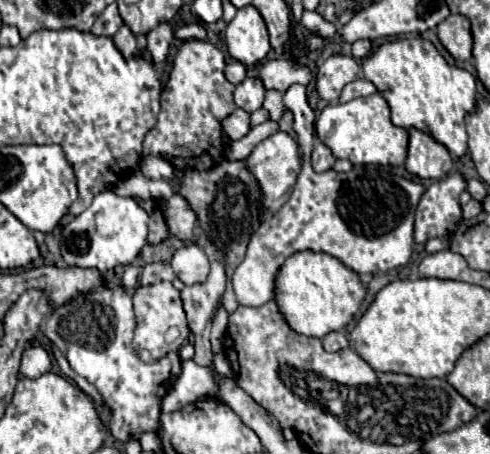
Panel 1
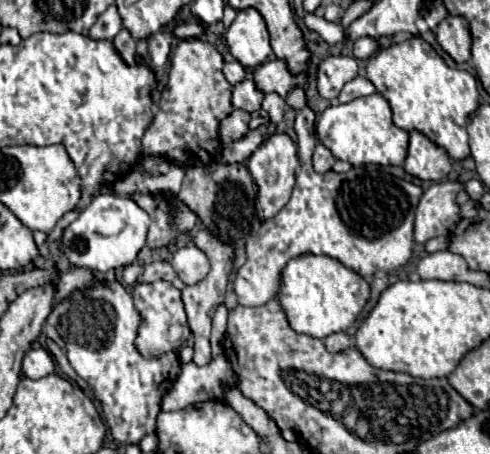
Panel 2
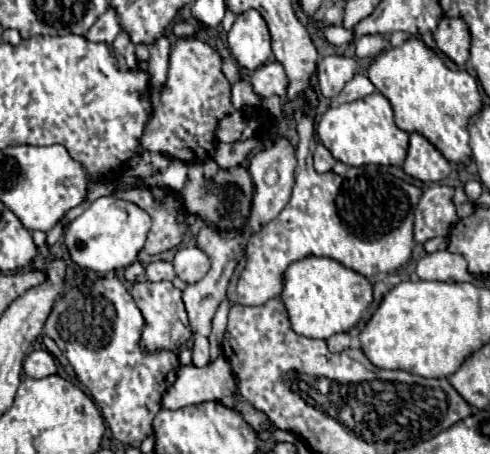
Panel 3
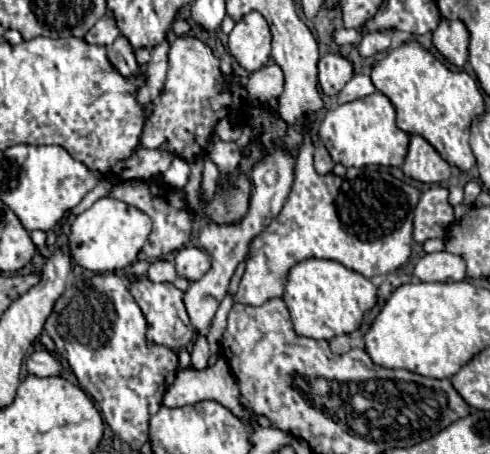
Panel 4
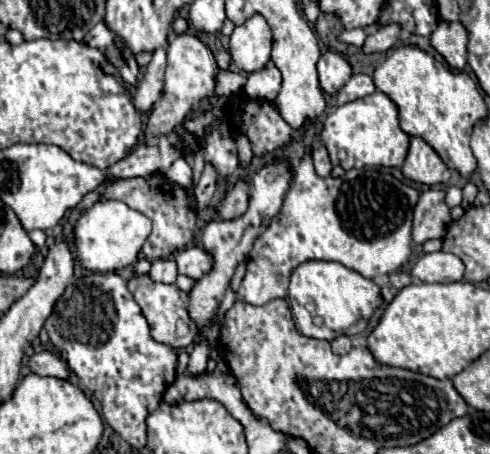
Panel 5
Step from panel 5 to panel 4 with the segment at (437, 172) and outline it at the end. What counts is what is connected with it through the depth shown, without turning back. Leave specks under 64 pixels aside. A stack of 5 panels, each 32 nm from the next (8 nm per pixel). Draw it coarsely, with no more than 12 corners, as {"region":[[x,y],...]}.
{"region":[[410,136],[402,172],[424,184],[450,178],[450,166],[422,136]]}

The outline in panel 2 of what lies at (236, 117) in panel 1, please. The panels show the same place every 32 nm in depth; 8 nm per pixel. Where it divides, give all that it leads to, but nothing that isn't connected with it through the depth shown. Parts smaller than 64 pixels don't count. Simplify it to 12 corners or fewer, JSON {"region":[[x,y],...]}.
{"region":[[234,110],[220,122],[222,142],[240,140],[250,116]]}

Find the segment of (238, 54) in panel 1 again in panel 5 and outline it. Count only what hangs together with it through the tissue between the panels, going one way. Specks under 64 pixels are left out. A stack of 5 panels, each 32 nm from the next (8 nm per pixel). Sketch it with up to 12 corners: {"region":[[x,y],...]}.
{"region":[[260,14],[230,36],[244,72],[270,62],[272,32]]}

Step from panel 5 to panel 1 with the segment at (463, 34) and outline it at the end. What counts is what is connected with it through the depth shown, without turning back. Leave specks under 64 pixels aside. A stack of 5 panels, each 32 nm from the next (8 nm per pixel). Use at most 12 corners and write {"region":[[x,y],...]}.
{"region":[[466,16],[438,24],[438,40],[456,62],[472,56]]}

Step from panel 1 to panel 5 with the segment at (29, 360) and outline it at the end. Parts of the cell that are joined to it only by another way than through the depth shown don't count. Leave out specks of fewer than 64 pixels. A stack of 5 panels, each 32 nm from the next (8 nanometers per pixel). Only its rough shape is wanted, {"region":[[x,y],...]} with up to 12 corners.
{"region":[[42,350],[30,358],[30,370],[40,376],[70,378],[68,364]]}

